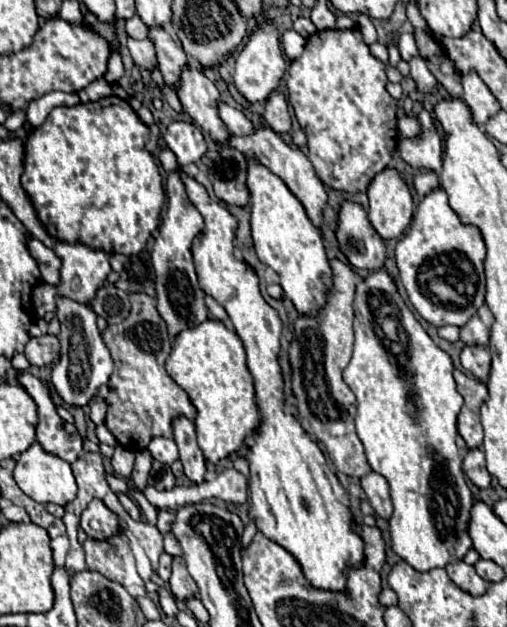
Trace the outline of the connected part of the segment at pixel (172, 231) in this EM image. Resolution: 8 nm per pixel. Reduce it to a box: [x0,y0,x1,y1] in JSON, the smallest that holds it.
[151,171,209,337]

